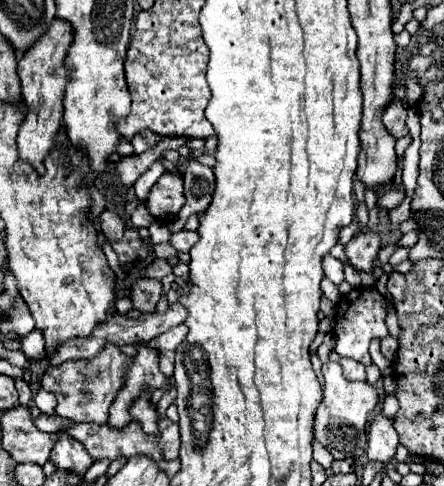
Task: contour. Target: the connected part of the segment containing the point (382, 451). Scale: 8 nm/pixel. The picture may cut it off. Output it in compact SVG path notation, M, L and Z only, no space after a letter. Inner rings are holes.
M376 412L370 422L370 440L368 440L368 460L392 462L398 446L398 434L392 426L392 420L382 412Z

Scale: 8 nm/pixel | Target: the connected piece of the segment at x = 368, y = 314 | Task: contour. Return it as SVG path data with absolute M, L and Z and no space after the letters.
M352 288L348 294L344 294L336 306L336 324L334 324L334 336L336 336L336 352L340 356L352 358L362 362L364 366L370 364L368 346L374 338L382 340L388 336L386 330L386 300L376 288Z

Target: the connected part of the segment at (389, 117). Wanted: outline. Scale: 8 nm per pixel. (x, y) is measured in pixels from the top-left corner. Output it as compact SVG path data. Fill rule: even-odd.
M394 98L386 112L384 112L384 118L382 118L386 130L394 136L394 138L402 138L408 134L408 126L406 126L406 108L402 104L402 100Z

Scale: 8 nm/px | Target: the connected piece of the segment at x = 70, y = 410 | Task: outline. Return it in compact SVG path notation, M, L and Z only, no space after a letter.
M108 344L92 360L68 360L60 366L48 366L40 378L40 386L52 392L58 400L56 414L74 422L108 422L108 408L116 398L124 382L124 372L130 364L130 358L124 356L116 346Z

